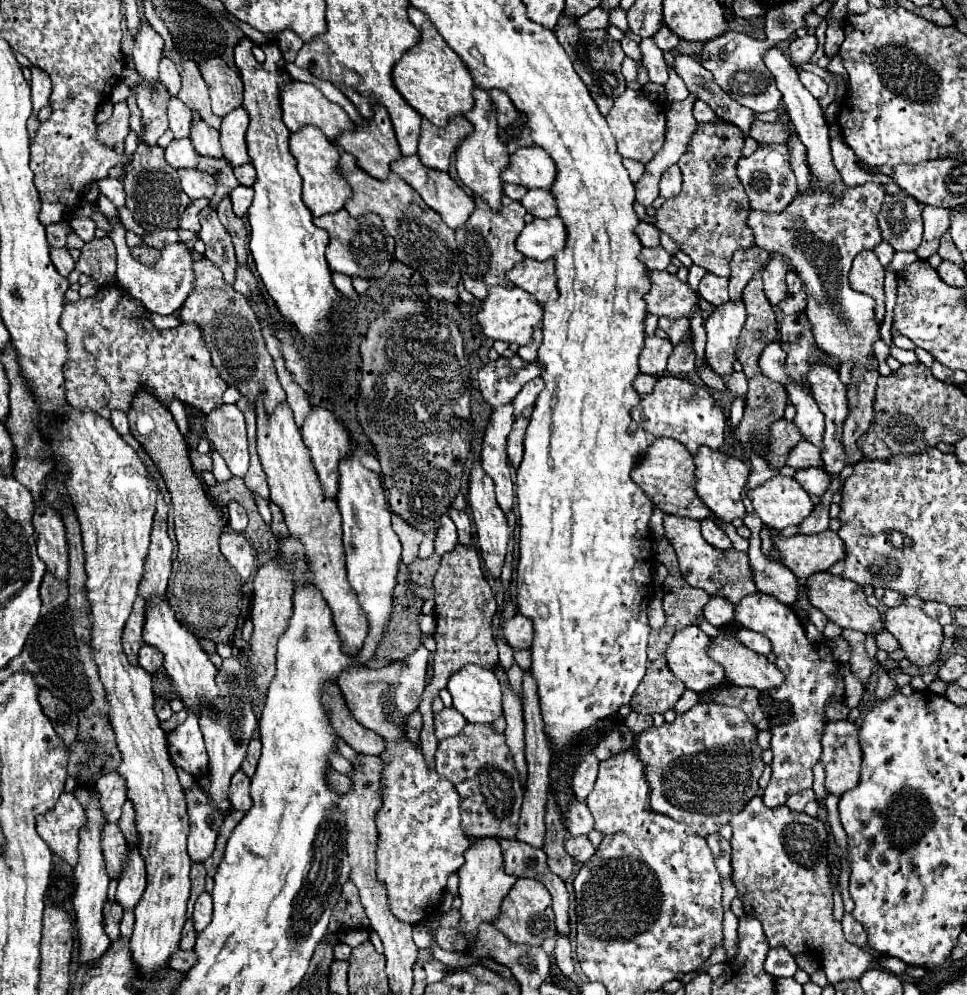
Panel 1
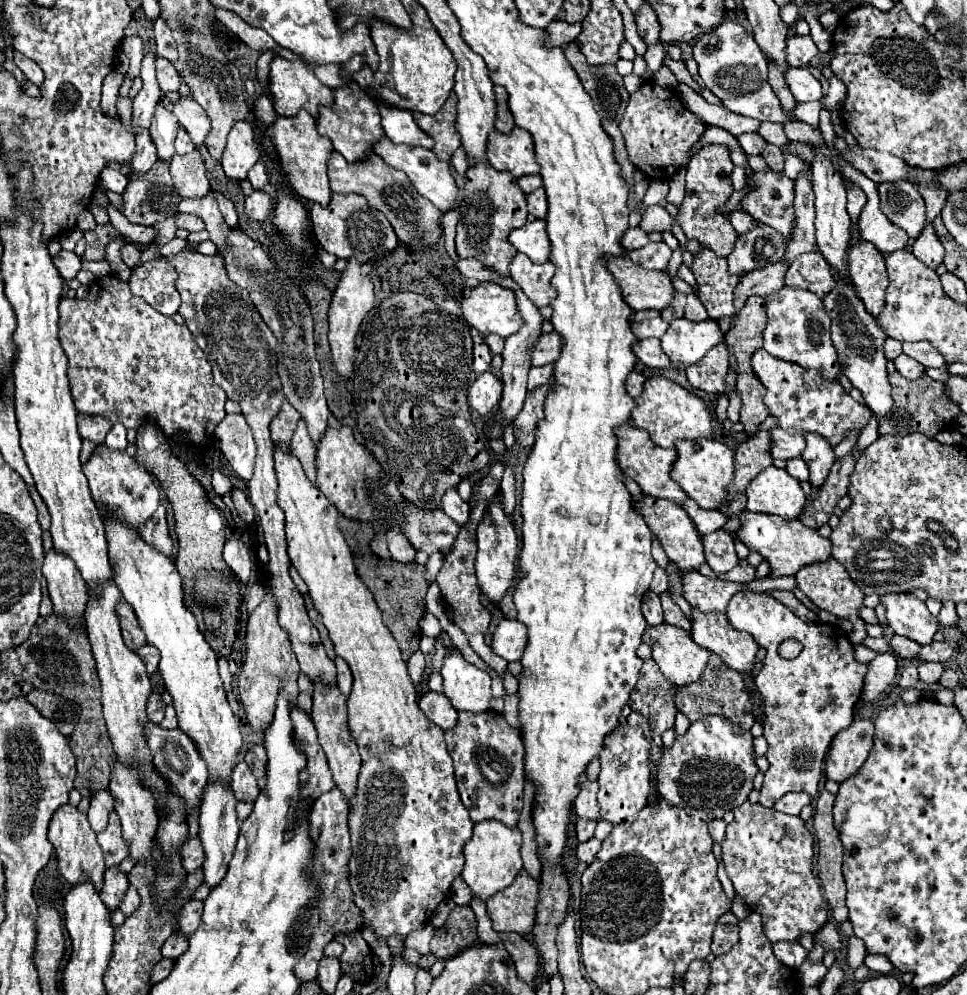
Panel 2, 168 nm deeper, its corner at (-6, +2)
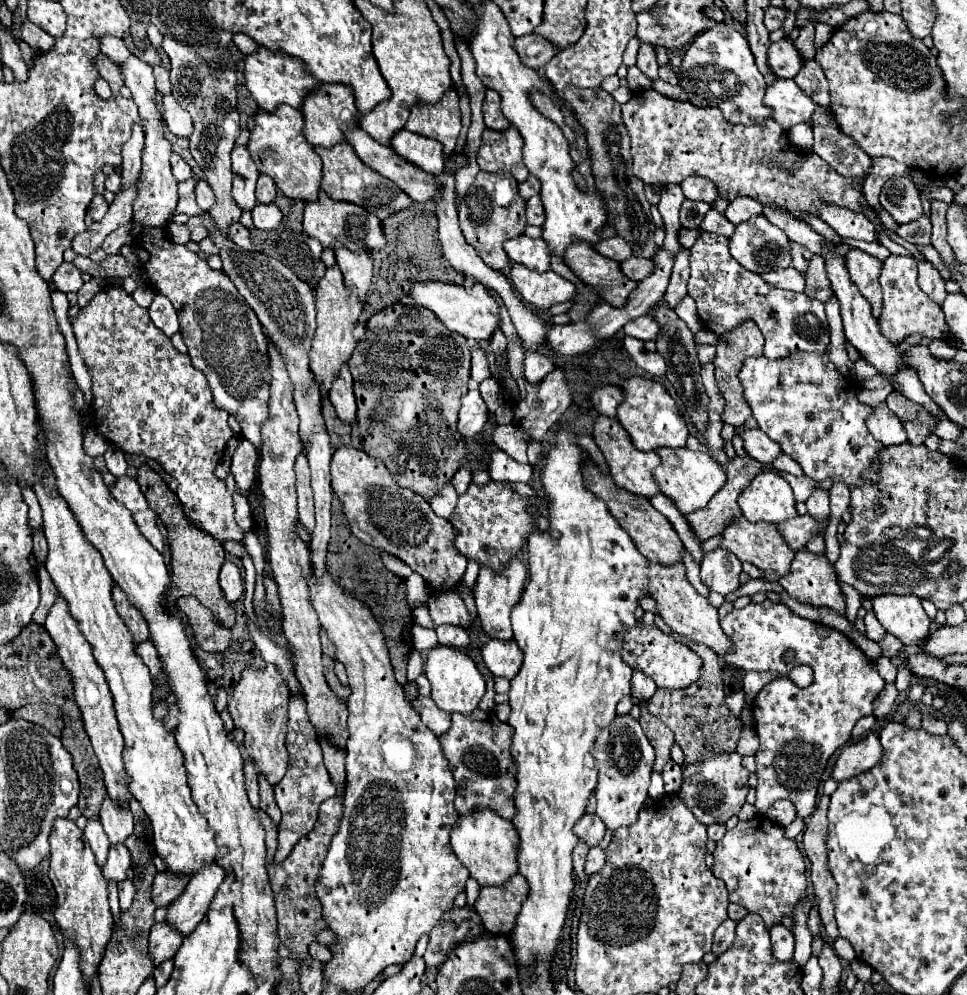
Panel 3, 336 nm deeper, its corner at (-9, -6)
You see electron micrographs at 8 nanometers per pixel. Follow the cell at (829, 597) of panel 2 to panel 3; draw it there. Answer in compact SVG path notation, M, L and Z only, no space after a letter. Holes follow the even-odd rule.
M806 548L798 550L790 572L778 582L796 600L804 600L812 606L826 606L844 614L844 596L836 580L836 570L824 554L814 554Z

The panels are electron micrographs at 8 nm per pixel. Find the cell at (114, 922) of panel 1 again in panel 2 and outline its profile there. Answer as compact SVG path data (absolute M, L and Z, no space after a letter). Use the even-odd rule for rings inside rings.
M107 868L103 878L103 888L101 888L101 900L109 910L117 910L123 902L127 888L129 888L127 876L119 868Z

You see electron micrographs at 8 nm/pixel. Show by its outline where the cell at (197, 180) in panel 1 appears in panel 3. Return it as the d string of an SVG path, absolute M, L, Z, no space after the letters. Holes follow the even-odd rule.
M240 222L232 224L232 228L230 228L230 240L232 240L234 244L238 244L240 248L248 250L248 252L256 252L256 248L254 248L254 244L252 244L252 240L250 240L250 232L248 232Z

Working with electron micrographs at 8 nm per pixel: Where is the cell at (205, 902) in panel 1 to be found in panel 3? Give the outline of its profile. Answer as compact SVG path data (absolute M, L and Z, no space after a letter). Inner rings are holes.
M166 922L154 924L148 934L148 956L152 958L154 966L160 966L164 960L174 958L182 944L182 936L176 936Z

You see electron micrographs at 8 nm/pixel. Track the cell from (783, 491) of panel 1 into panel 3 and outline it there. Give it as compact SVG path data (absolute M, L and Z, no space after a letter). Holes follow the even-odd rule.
M774 472L756 474L750 486L742 490L738 506L750 522L764 520L778 524L782 520L798 516L790 484Z

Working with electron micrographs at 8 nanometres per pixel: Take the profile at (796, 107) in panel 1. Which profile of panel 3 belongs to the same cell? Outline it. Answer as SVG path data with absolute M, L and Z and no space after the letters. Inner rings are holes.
M828 242L828 246L824 248L824 260L826 260L826 270L828 270L828 278L830 278L830 284L832 284L832 290L834 294L838 296L840 300L840 314L842 314L842 324L844 324L844 334L846 334L846 340L860 352L860 356L876 368L876 372L886 378L892 388L898 392L898 386L896 386L896 374L900 372L902 368L902 356L900 352L896 350L896 346L882 336L880 332L880 326L878 326L878 320L872 316L870 312L870 304L868 300L860 294L860 290L856 288L856 284L852 284L850 276L848 276L848 270L844 268L844 260L840 256L834 256L830 250L834 248L836 244L834 242Z

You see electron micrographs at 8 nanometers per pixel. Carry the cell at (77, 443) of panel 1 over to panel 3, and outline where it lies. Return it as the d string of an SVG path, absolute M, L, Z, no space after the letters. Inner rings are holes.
M122 476L120 480L116 480L116 484L110 488L110 494L120 502L124 504L130 512L136 512L136 510L146 510L148 508L148 502L144 498L144 494L140 492L140 486L134 478L128 478L128 476Z

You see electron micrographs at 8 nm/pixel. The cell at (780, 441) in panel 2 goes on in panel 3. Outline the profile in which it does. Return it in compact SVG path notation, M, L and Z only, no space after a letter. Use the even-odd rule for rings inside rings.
M740 426L736 428L736 434L742 438L744 450L748 452L748 456L752 456L754 460L762 462L762 464L772 464L772 460L780 454L780 446L774 440L768 440L768 436L764 432L760 432L758 428L746 428Z

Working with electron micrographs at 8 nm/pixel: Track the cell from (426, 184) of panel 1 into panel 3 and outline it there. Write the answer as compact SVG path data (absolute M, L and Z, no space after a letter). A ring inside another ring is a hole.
M352 128L352 130L344 132L344 136L346 136L346 142L350 142L350 146L354 148L356 156L358 156L364 164L368 164L368 166L370 166L372 170L376 170L380 176L392 180L392 182L394 182L402 192L406 192L412 200L416 200L416 202L428 202L428 200L432 200L434 194L438 192L438 184L434 182L434 176L428 176L426 172L420 172L420 168L414 168L412 162L400 158L392 148L382 146L380 142L372 140L372 138L368 136L368 132L364 132L362 128Z

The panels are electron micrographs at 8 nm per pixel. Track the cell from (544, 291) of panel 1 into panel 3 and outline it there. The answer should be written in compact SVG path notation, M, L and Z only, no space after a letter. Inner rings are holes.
M512 264L510 280L526 302L542 310L548 310L552 304L572 300L576 294L576 286L552 270L536 272L522 264Z

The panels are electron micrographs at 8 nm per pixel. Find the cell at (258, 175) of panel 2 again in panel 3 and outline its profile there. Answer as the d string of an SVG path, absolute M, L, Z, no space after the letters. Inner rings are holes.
M260 174L260 178L258 178L256 198L258 198L260 204L270 204L276 198L276 186L274 186L274 182L268 176L264 176L264 174Z

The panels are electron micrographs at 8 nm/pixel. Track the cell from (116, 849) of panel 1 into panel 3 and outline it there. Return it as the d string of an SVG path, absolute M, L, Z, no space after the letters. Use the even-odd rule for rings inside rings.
M108 794L102 800L100 806L100 822L104 826L104 832L108 834L112 844L126 842L126 838L132 834L134 824L132 824L132 812L128 810L126 804L116 804Z

